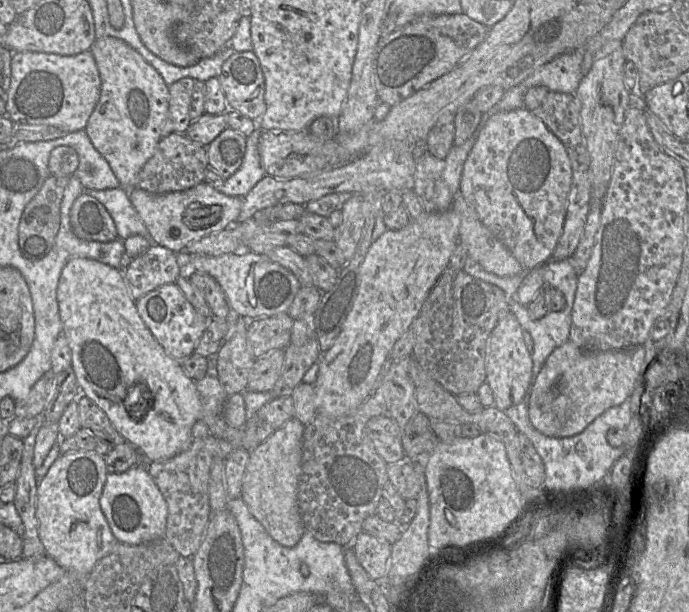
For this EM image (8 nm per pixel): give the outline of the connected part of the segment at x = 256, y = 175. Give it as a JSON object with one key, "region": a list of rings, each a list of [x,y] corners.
{"region":[[[257,127],[247,137],[246,151],[240,168],[222,186],[221,193],[227,196],[244,198],[248,192],[266,175],[259,151],[258,141],[262,129]]]}

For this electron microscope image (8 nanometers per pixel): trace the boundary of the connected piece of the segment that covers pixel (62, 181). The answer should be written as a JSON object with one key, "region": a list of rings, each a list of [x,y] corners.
{"region":[[[54,176],[44,181],[38,193],[26,205],[18,227],[18,244],[22,256],[29,261],[39,261],[51,250],[60,227],[60,207],[70,176]]]}

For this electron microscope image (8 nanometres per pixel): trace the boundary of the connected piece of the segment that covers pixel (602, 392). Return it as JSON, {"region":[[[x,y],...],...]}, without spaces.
{"region":[[[568,340],[553,350],[541,368],[528,401],[531,424],[543,435],[573,437],[598,416],[629,399],[639,381],[645,358],[643,346],[618,351],[585,351]]]}

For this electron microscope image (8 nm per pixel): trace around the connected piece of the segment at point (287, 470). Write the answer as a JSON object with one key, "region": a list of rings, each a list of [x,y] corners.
{"region":[[[292,417],[250,451],[242,480],[240,497],[267,533],[284,547],[294,547],[306,532],[298,507],[304,429],[305,425]]]}

